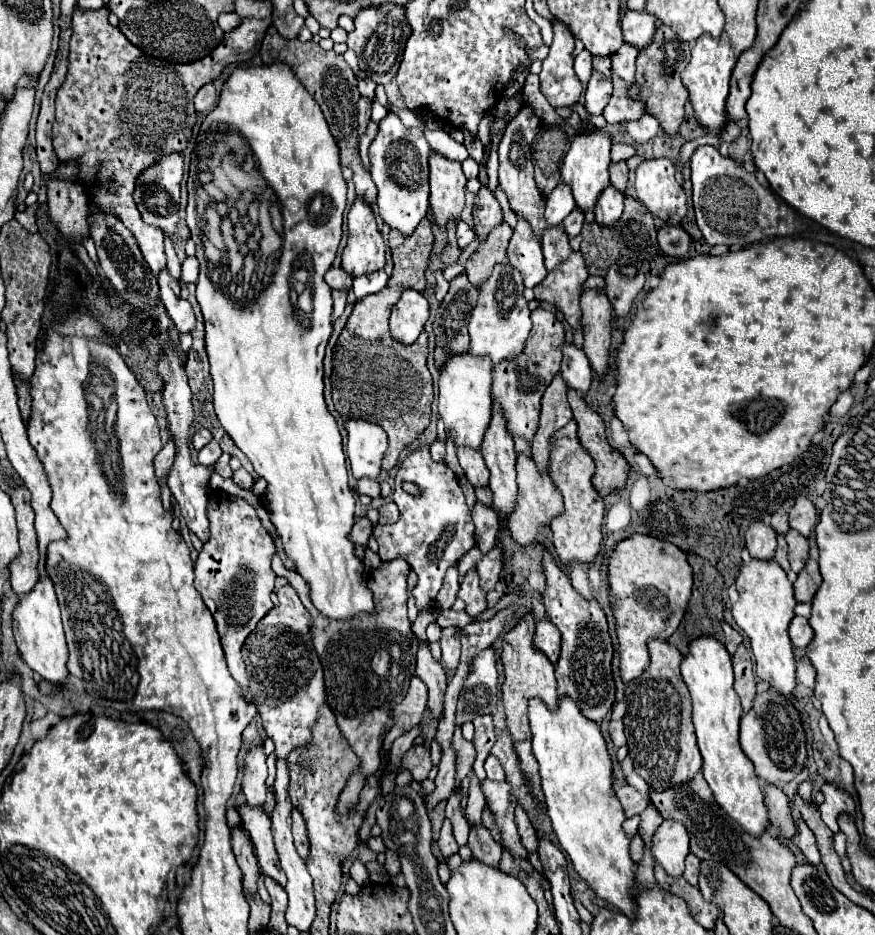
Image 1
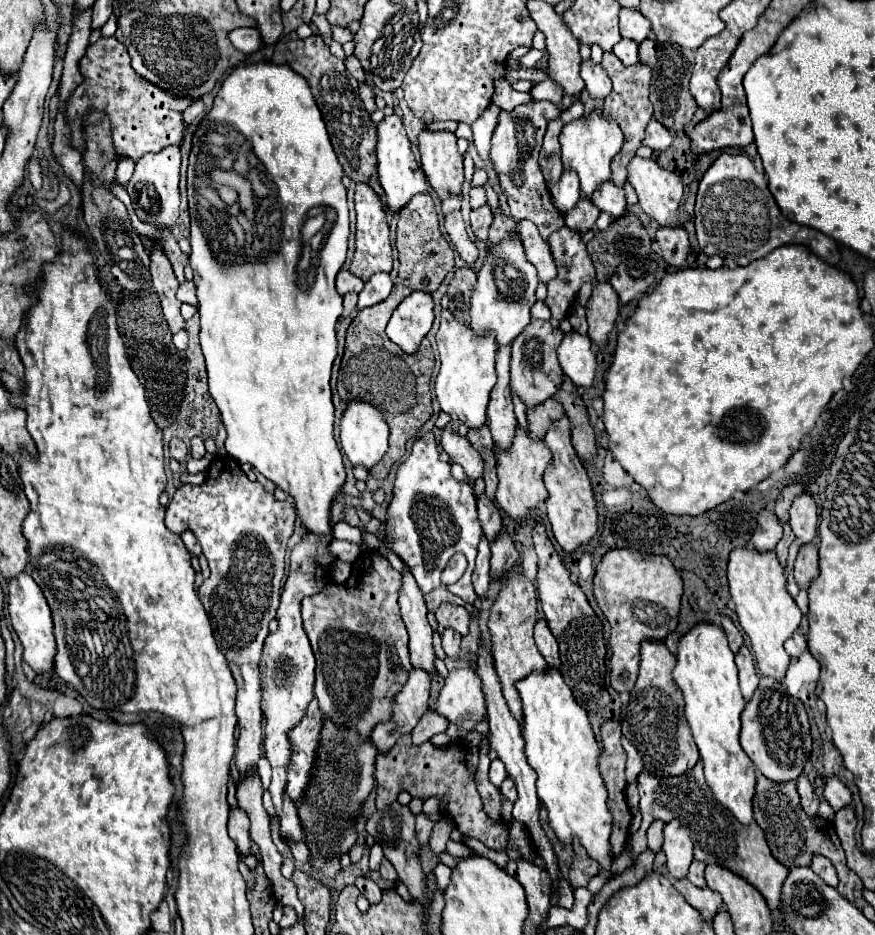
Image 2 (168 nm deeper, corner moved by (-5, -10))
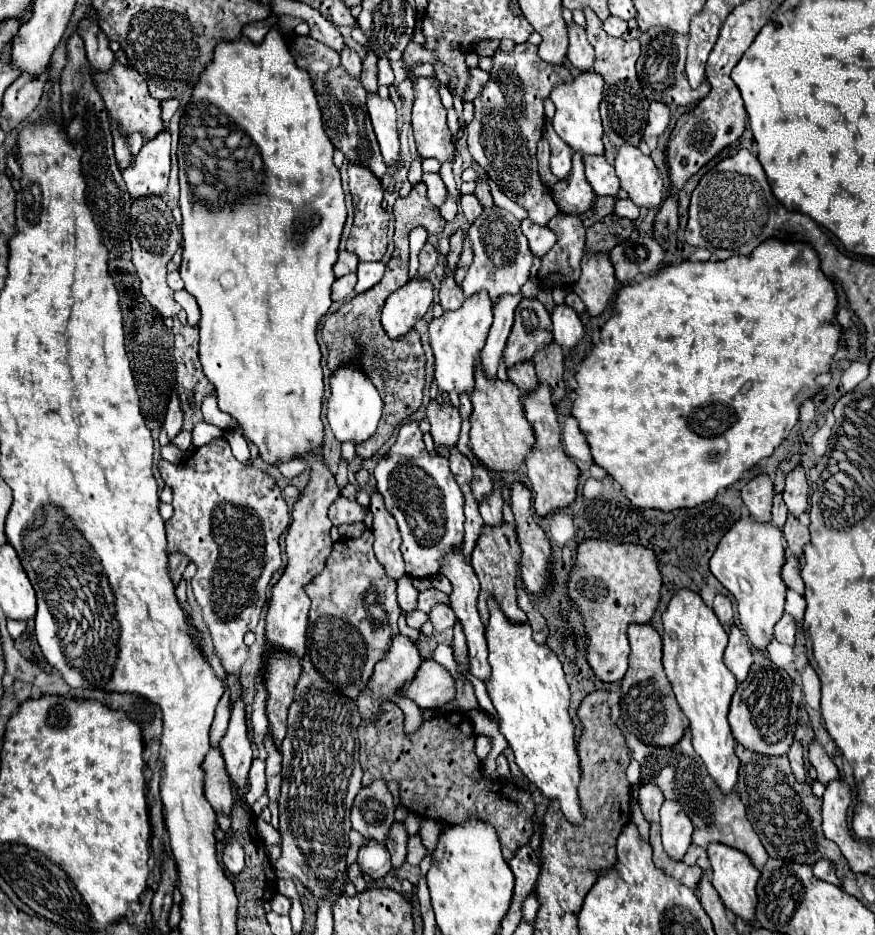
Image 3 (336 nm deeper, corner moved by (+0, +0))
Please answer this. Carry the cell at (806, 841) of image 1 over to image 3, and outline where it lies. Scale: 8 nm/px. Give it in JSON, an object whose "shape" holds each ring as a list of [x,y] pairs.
{"shape":[[[818,860],[814,866],[812,866],[812,872],[816,878],[824,880],[824,882],[830,882],[830,884],[840,884],[840,880],[836,878],[836,868],[830,860]]]}

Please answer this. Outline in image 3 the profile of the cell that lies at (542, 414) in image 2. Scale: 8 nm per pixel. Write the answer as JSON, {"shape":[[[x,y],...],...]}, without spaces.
{"shape":[[[532,362],[514,366],[514,370],[508,370],[508,376],[518,388],[522,388],[524,394],[532,394],[538,388],[538,378],[536,378]]]}

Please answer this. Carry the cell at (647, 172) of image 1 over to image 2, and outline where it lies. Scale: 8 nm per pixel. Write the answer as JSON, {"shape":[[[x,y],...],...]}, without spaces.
{"shape":[[[635,156],[631,160],[631,164],[627,166],[627,182],[633,186],[637,198],[639,198],[639,206],[643,208],[643,212],[647,216],[651,216],[653,220],[657,220],[661,226],[677,226],[679,224],[679,202],[683,198],[683,184],[681,178],[665,168],[661,168],[653,158],[645,160]]]}

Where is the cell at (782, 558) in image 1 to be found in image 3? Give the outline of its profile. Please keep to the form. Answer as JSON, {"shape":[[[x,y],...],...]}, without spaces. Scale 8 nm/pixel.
{"shape":[[[776,494],[774,496],[774,508],[772,508],[772,524],[782,530],[784,524],[786,524],[786,518],[788,518],[788,508],[786,508],[782,496]]]}

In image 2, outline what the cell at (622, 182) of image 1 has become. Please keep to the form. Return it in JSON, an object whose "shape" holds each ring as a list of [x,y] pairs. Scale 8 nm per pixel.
{"shape":[[[605,52],[603,54],[603,62],[601,66],[607,70],[611,82],[613,82],[613,90],[609,92],[607,100],[605,100],[605,106],[603,106],[603,112],[611,118],[617,120],[619,128],[623,130],[625,134],[625,142],[623,142],[623,148],[621,152],[615,156],[615,160],[611,162],[611,180],[617,184],[617,186],[623,186],[625,180],[627,180],[627,164],[629,160],[635,156],[635,150],[641,146],[641,140],[645,136],[645,128],[649,124],[649,120],[653,118],[653,106],[649,102],[649,80],[651,80],[651,68],[643,62],[639,64],[633,64],[633,66],[623,66],[621,60],[613,54],[613,52]]]}

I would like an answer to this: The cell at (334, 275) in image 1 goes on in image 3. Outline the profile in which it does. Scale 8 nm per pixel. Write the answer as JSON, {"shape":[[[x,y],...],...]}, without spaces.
{"shape":[[[340,252],[338,254],[338,260],[334,264],[334,274],[336,278],[342,278],[344,274],[350,274],[350,272],[356,272],[356,266],[358,266],[358,258],[350,252]]]}

